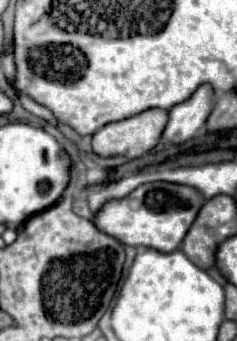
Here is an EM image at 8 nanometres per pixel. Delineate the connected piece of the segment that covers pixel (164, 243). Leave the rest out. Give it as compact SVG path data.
M159 181L137 187L131 195L127 195L121 201L105 203L105 207L95 215L93 223L101 231L105 231L107 235L115 237L125 245L147 247L161 253L173 253L181 247L183 237L187 235L189 227L193 225L203 205L205 205L205 197L195 187Z

